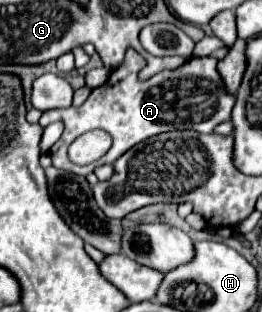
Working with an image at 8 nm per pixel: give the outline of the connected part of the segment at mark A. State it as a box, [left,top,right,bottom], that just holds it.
[40,50,236,176]

